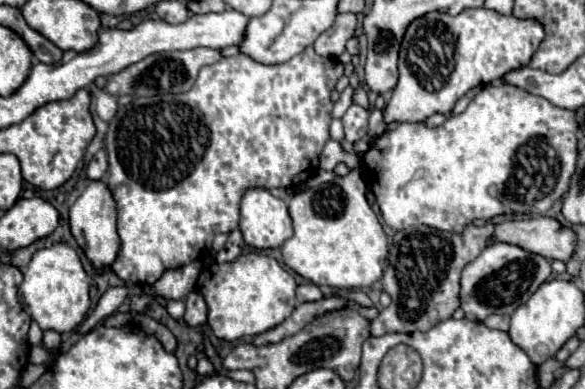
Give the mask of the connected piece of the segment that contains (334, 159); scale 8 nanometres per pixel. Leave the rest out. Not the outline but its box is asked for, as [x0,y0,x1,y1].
[319,140,359,171]

